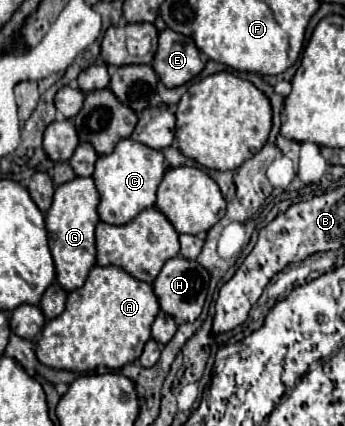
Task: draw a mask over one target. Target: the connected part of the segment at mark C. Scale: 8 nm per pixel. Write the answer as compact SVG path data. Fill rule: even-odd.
M121 140L117 148L109 156L101 156L95 162L93 180L99 192L99 220L105 224L127 224L141 210L151 208L155 204L157 186L167 170L167 162L159 150L145 148L133 140Z

